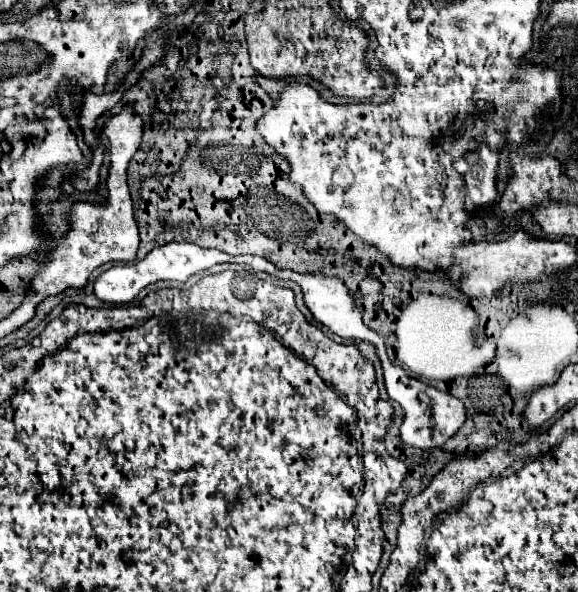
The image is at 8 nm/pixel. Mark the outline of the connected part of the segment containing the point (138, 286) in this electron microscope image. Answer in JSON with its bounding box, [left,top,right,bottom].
[95,242,223,304]

